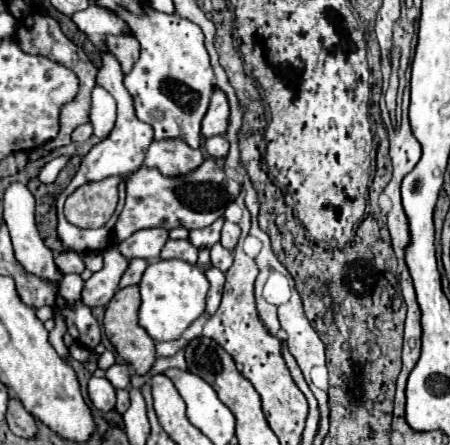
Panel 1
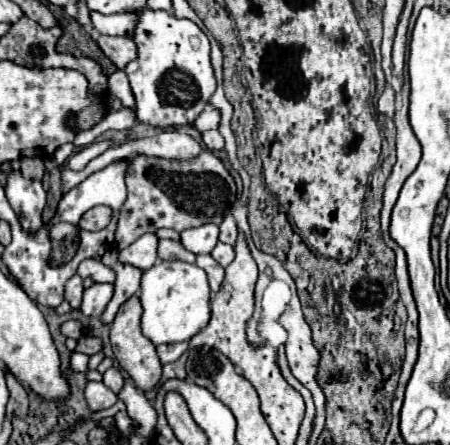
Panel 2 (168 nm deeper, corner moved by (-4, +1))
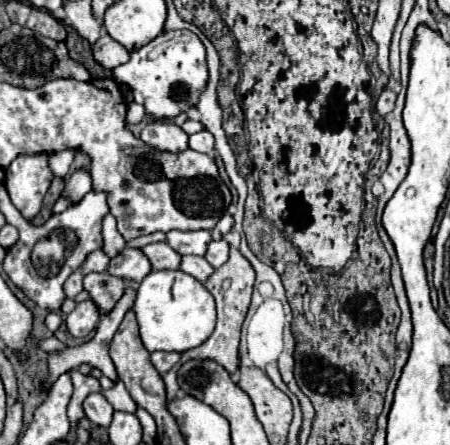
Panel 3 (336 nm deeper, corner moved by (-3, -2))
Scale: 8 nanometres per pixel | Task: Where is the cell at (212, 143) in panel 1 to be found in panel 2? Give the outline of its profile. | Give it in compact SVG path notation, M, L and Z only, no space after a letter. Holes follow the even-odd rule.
M206 131L202 133L202 141L210 151L220 151L224 149L224 137L218 131Z

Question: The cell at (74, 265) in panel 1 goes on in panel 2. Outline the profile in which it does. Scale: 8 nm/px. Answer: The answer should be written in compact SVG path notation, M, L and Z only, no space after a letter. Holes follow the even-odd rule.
M84 259L80 265L78 265L78 275L84 279L84 277L92 277L94 283L114 283L114 277L116 273L112 273L112 269L108 265L104 265L102 261L96 261L96 259Z

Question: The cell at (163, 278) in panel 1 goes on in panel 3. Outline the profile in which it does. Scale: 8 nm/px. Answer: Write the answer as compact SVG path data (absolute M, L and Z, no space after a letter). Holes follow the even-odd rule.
M181 270L149 272L137 290L133 312L139 322L143 346L149 352L165 350L181 354L203 344L215 328L215 298L199 280Z

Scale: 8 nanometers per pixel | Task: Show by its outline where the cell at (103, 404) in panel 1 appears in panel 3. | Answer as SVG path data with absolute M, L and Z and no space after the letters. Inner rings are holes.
M101 392L97 394L89 394L83 402L83 412L85 418L89 418L93 424L107 428L111 424L111 416L113 416L113 408L111 404L105 400L105 396Z

